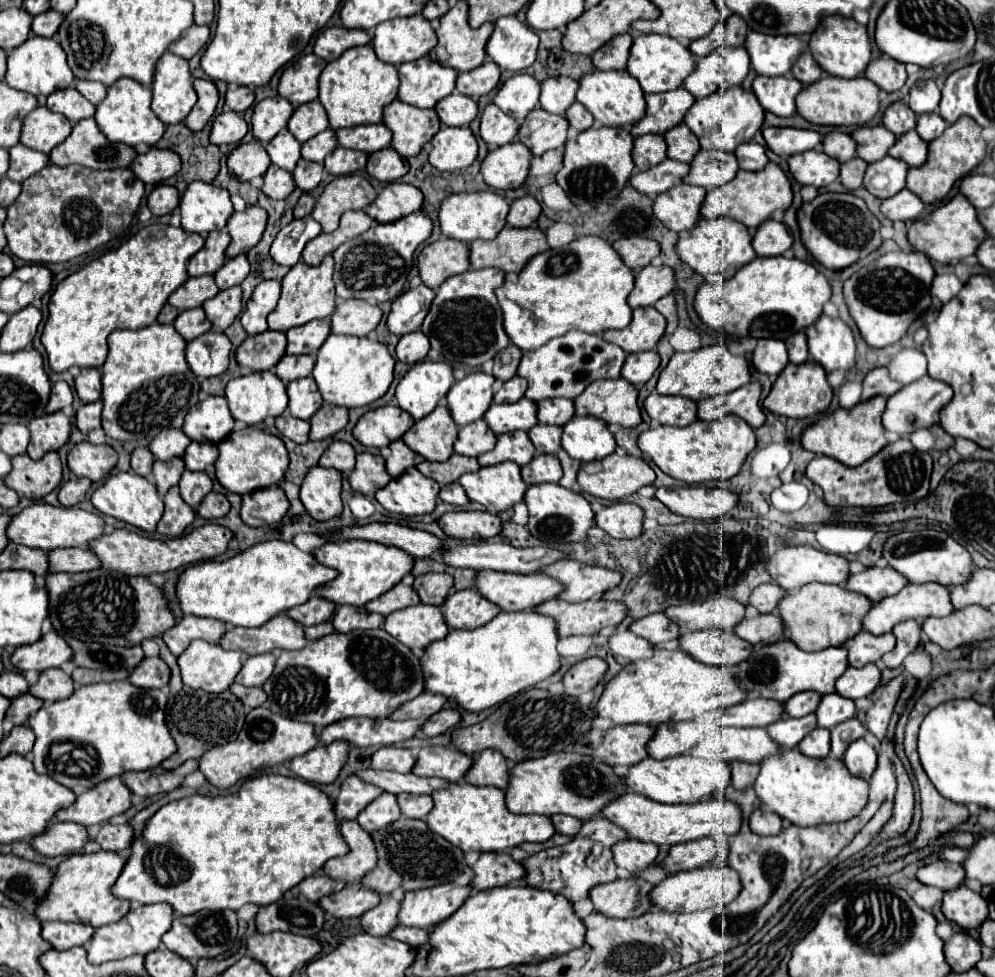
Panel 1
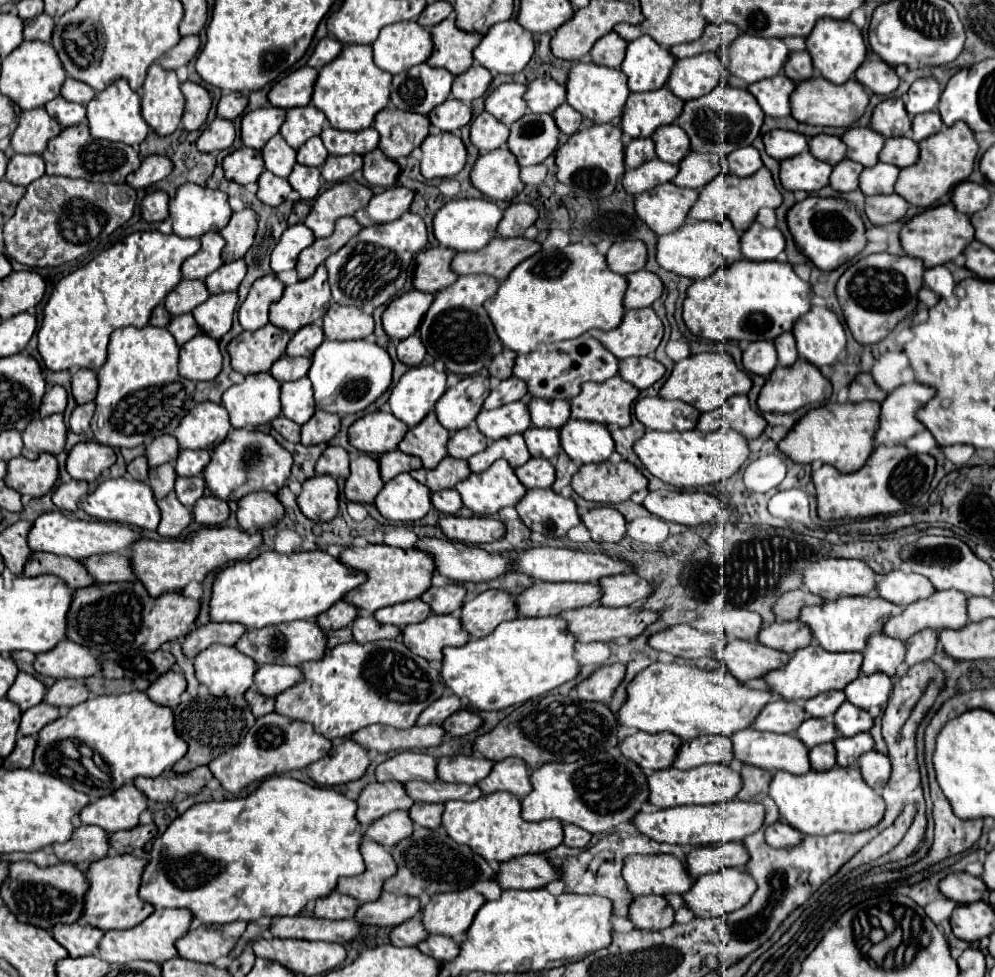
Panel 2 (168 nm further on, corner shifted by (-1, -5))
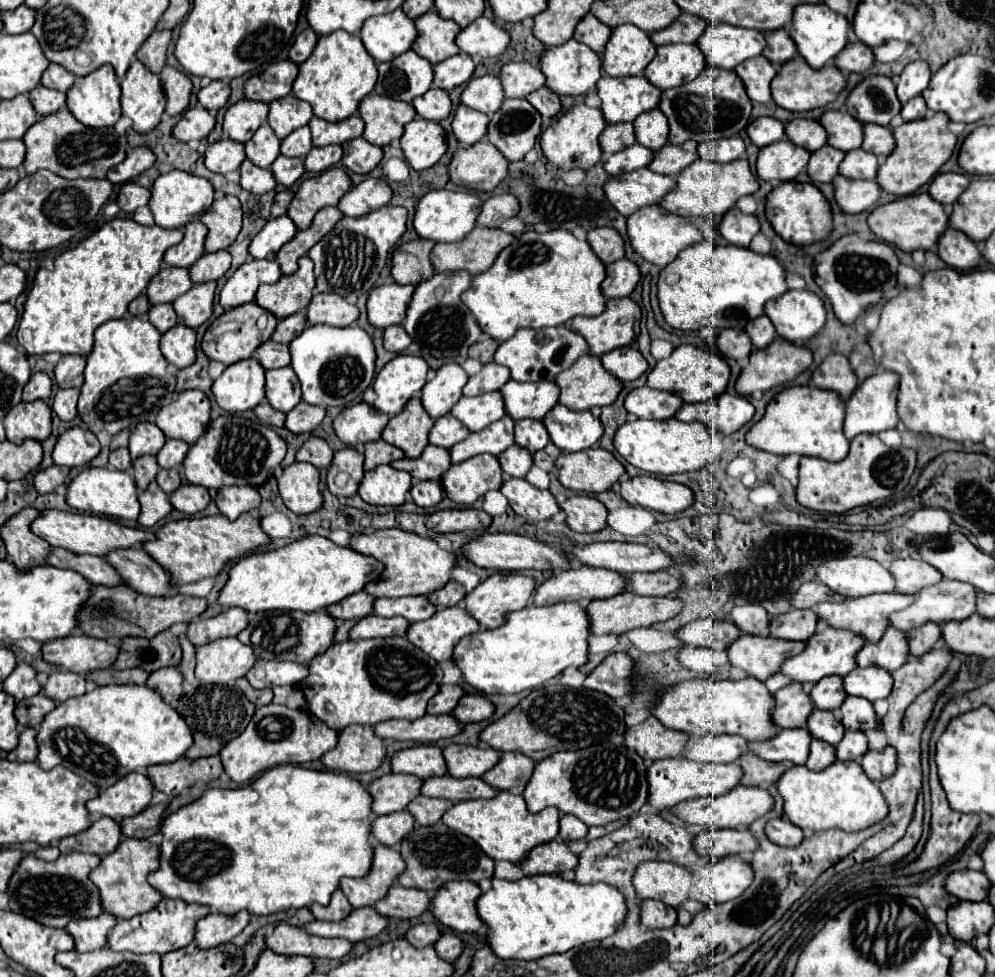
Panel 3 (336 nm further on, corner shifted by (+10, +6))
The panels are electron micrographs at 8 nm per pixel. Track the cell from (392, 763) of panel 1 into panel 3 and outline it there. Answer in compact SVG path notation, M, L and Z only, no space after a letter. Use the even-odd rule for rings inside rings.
M415 745L409 749L401 749L391 759L393 773L411 773L419 779L445 775L445 761L441 749L437 745Z

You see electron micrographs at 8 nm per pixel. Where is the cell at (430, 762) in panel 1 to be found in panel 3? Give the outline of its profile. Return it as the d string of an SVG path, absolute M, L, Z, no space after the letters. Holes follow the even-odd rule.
M447 745L443 749L447 773L451 777L481 777L499 761L499 751L491 747Z

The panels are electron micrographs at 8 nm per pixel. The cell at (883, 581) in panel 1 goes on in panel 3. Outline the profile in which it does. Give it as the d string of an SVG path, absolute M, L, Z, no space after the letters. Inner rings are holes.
M911 557L893 561L889 567L889 573L895 579L895 591L907 593L907 595L913 595L919 589L927 585L935 585L937 581L943 579L943 575L935 567L927 565L925 561L911 559Z

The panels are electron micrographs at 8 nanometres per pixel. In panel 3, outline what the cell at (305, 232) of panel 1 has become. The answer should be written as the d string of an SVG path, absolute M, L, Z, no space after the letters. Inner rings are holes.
M283 215L277 219L269 219L267 225L257 233L257 237L249 245L249 253L253 259L275 259L279 249L291 241L297 233L291 217Z

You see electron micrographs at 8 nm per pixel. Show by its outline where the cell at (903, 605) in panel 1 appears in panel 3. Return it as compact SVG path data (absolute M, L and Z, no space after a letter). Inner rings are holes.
M943 579L931 587L925 587L921 589L917 595L915 595L915 601L903 609L903 611L895 611L889 615L889 623L891 627L895 629L913 629L915 625L923 625L925 621L935 621L935 623L943 623L943 621L951 621L951 619L965 619L969 617L971 613L975 613L975 589L969 585L969 583L959 583L959 581L949 581L949 579Z

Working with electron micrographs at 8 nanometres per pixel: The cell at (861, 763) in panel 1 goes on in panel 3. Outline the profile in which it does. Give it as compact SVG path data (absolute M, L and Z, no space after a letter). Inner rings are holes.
M885 747L883 751L873 751L869 749L863 755L863 771L871 781L881 781L885 777L889 777L895 771L897 765L897 753L891 747Z

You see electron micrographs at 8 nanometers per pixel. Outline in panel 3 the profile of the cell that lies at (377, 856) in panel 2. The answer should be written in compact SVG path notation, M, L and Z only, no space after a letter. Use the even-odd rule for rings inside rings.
M377 843L373 847L373 865L369 873L359 879L343 877L339 887L353 907L373 907L373 903L387 893L389 885L399 873L403 873L403 869L405 861L401 859L399 851Z

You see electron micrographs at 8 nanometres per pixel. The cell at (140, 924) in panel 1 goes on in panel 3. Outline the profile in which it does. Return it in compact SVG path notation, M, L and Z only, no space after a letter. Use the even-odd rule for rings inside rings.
M161 899L157 907L147 913L135 915L131 919L119 919L107 935L107 947L113 951L131 951L131 953L169 953L181 949L193 941L195 921L205 917L209 909L205 905L185 903L179 899Z

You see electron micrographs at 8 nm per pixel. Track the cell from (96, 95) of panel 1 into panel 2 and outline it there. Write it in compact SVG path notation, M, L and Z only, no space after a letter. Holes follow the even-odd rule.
M66 78L62 84L62 90L60 90L60 96L70 102L78 102L78 104L86 106L94 98L94 90L88 84L82 84L74 78Z

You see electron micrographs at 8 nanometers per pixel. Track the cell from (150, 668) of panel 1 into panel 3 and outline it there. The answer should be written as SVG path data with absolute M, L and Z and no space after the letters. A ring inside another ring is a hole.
M179 667L157 669L147 679L147 687L153 689L155 693L159 693L163 697L163 701L169 705L175 705L175 701L183 695L181 683L183 683L183 675L181 675Z

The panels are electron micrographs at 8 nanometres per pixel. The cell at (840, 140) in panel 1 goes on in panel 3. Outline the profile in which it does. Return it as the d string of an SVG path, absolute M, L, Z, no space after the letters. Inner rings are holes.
M793 119L785 125L785 135L791 143L809 149L811 153L827 145L827 131L819 121L811 119Z

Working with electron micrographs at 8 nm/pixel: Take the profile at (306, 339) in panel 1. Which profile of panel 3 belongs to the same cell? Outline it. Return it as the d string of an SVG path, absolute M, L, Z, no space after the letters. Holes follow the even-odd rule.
M303 313L289 315L289 317L285 317L285 319L279 321L275 333L271 335L271 341L275 341L275 343L287 343L289 345L299 333L303 333L305 325L307 325L307 317Z

